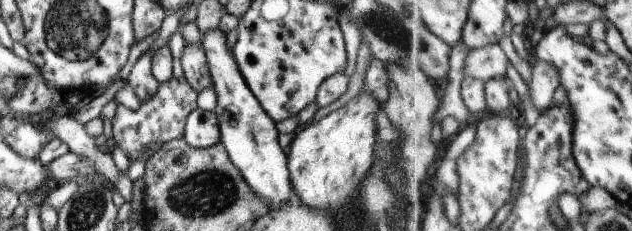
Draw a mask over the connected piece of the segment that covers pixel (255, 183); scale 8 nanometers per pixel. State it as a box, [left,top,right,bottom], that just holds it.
[201,28,291,210]

